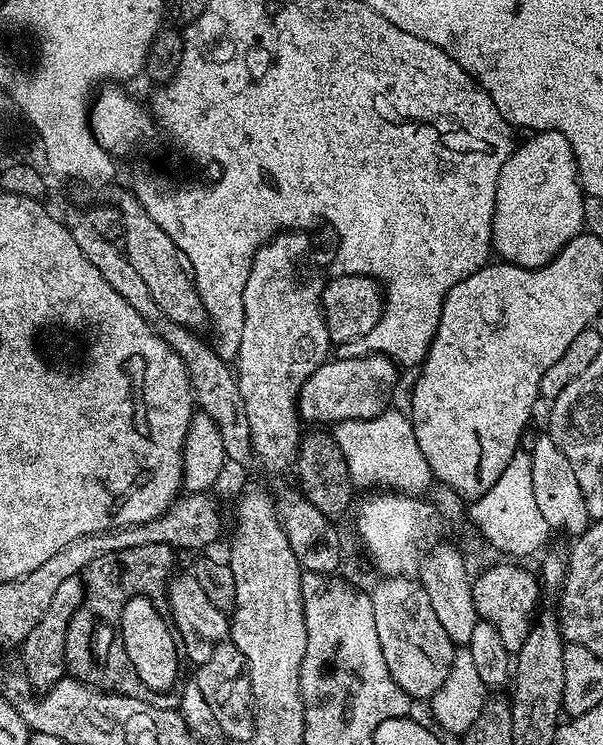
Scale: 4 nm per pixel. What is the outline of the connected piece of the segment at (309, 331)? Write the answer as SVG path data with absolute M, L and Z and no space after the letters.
M304 230L281 232L256 251L252 269L246 278L242 342L234 361L238 390L242 390L242 398L246 402L246 418L250 422L255 459L260 459L264 464L273 464L276 468L284 468L287 464L289 467L300 451L302 421L296 410L296 400L306 378L310 378L310 374L314 374L314 370L318 370L318 366L322 366L330 356L324 307L320 305L326 275L308 235Z

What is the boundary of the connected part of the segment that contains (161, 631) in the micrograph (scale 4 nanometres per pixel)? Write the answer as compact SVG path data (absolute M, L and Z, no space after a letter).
M142 595L126 602L120 615L122 646L126 646L126 658L130 658L130 666L134 666L145 689L149 693L168 692L172 687L177 687L176 679L180 676L182 652L174 635L173 625L166 619L163 611L160 613L156 609L156 604L152 600L155 599Z

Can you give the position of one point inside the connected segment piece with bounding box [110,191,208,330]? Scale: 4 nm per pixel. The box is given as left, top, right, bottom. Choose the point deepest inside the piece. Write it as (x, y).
(167, 272)

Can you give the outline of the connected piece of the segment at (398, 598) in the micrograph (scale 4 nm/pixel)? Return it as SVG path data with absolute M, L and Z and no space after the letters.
M392 574L384 580L376 589L371 589L370 595L374 606L374 626L378 630L378 642L382 646L382 656L386 666L390 670L390 678L398 682L398 686L413 701L427 701L446 682L446 678L452 669L452 663L456 657L458 648L442 628L442 622L434 614L434 606L430 606L430 597L421 586L419 579L408 577L408 574Z

